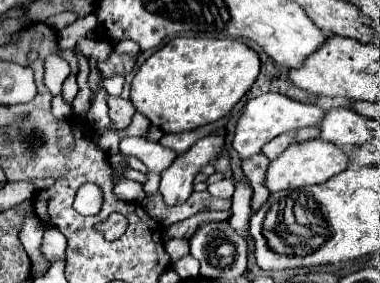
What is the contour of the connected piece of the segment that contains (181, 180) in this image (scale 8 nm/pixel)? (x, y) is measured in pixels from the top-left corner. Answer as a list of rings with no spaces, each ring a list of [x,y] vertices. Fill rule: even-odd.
[[[207,135],[199,139],[185,155],[177,157],[169,169],[161,175],[161,195],[165,205],[181,205],[187,201],[187,197],[193,193],[193,177],[195,173],[207,165],[211,159],[215,159],[215,151],[219,151],[219,143],[225,143],[225,139],[219,139],[219,135]]]

